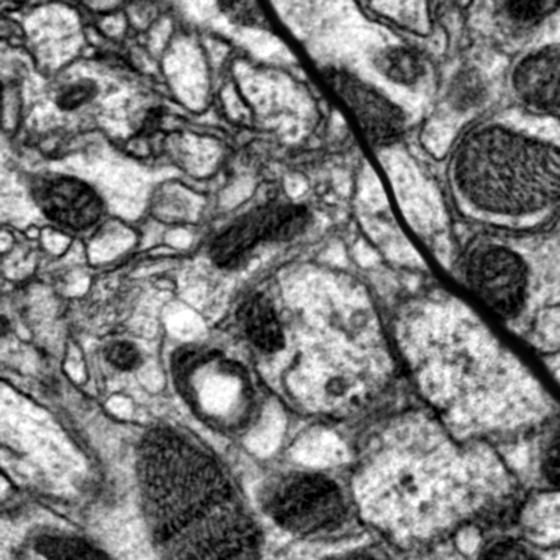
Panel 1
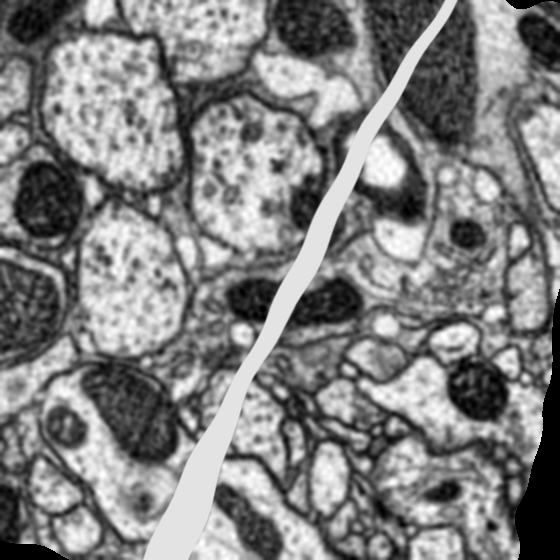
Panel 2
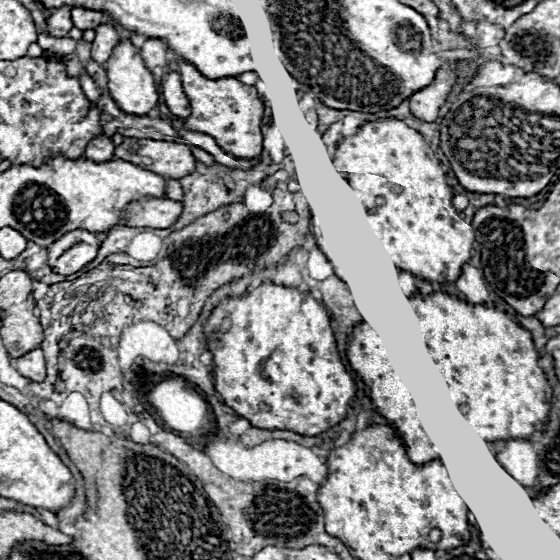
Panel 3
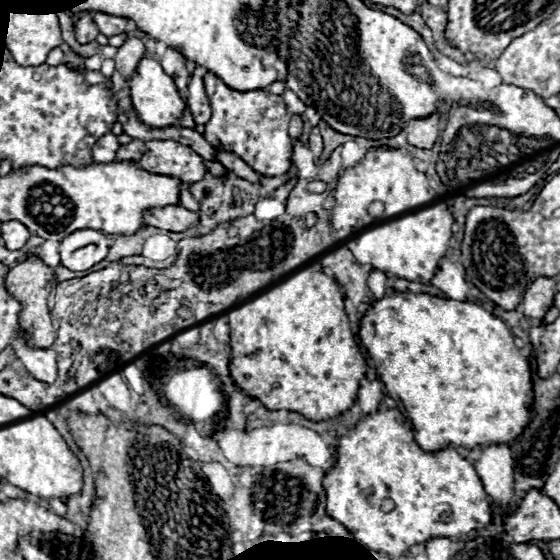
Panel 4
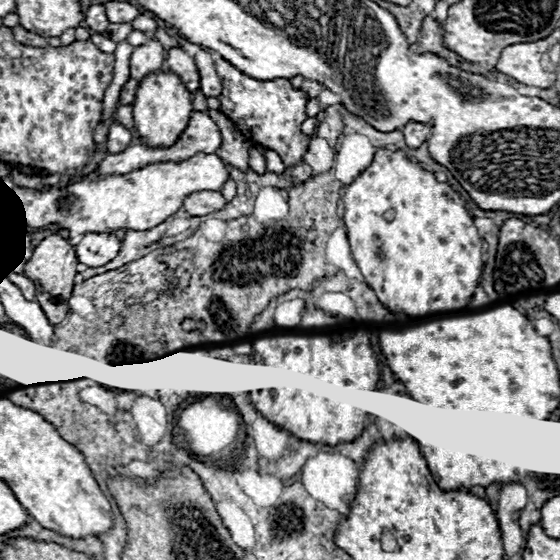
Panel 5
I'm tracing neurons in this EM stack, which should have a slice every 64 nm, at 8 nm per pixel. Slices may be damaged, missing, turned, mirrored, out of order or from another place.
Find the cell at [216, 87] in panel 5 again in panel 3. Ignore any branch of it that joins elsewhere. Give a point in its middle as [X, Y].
[174, 96]

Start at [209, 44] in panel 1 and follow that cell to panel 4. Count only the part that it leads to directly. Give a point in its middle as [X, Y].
[174, 64]

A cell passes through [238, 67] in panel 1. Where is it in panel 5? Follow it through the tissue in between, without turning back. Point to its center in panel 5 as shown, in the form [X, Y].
[269, 114]

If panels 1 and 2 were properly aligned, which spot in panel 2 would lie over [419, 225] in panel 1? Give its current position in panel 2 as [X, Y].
[110, 278]

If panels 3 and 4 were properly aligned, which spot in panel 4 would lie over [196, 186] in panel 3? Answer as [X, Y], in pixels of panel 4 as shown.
[199, 191]

